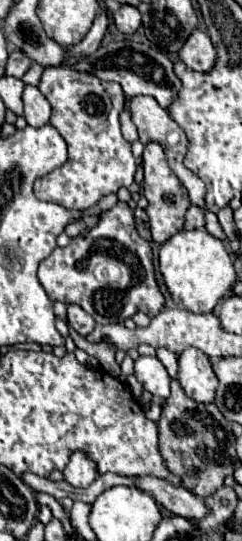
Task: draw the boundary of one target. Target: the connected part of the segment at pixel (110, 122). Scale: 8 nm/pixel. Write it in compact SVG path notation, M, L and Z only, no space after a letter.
M48 67L38 85L52 107L50 125L60 131L68 143L68 161L50 175L34 181L34 195L70 209L94 207L104 195L134 183L136 161L130 143L120 131L120 113L124 109L124 91L118 83L94 79L96 75L68 67Z

